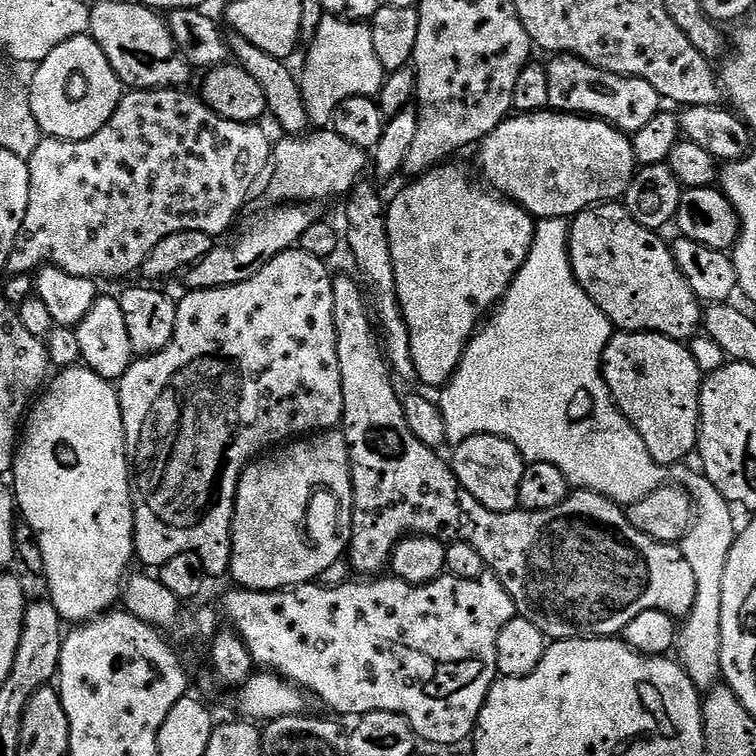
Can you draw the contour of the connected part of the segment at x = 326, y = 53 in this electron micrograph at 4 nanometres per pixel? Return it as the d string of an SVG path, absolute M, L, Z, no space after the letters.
M326 14L314 42L307 45L308 57L304 60L304 73L299 73L300 93L304 109L313 125L328 126L333 123L336 108L346 98L355 96L379 97L386 73L374 50L372 29L367 23L353 22L347 18Z

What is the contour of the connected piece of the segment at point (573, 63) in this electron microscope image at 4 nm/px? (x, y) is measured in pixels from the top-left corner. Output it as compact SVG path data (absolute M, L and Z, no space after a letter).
M556 54L549 60L552 61L546 64L550 78L548 108L553 112L605 120L625 134L635 134L662 111L662 97L658 90L642 78L607 72L567 54Z

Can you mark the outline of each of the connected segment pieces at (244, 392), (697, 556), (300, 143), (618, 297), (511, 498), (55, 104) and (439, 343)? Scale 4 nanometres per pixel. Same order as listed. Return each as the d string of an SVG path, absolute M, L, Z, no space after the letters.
M297 246L275 256L269 264L262 266L262 270L258 270L258 274L254 274L254 278L250 278L246 282L238 282L234 286L226 286L225 288L202 288L189 291L187 293L188 297L186 297L184 301L181 299L176 305L176 329L172 335L172 341L168 343L162 351L154 353L153 356L133 359L130 370L126 370L126 374L118 381L120 409L122 410L122 422L124 423L124 444L128 448L128 459L130 461L131 471L135 473L132 506L136 509L135 559L139 561L139 563L141 560L142 563L149 564L149 566L152 567L149 569L158 570L163 564L170 562L170 558L174 558L174 554L193 552L202 558L204 568L208 571L209 577L227 577L232 567L232 519L234 518L234 510L236 509L236 491L238 490L240 475L242 475L245 468L261 454L267 453L273 446L283 446L297 438L307 437L309 434L319 434L329 430L336 430L341 427L344 419L344 407L342 406L342 374L338 370L338 342L336 341L334 290L332 289L333 273L331 271L328 272L328 266L329 265L325 263L325 261L320 260L314 254L305 252L303 248Z
M684 466L671 469L677 485L692 497L695 515L698 522L688 529L682 541L682 551L686 562L690 562L690 570L694 570L694 586L696 597L692 612L683 617L676 633L674 656L684 667L690 682L701 690L716 687L721 679L720 643L722 642L722 578L726 574L726 558L730 558L730 550L738 535L738 523L732 517L733 505L702 474L696 476L687 472Z
M312 130L307 135L280 139L284 140L277 139L272 150L270 168L273 176L268 184L268 196L276 206L325 202L331 196L347 197L363 177L360 175L364 167L370 164L370 156L365 149L346 142L346 138L334 130Z
M605 202L591 208L585 208L571 221L568 229L568 257L572 263L572 273L576 275L576 280L582 286L582 290L586 290L586 294L590 294L590 298L594 298L594 302L612 319L612 323L617 329L626 332L657 332L663 336L668 336L671 340L688 342L701 331L702 304L701 301L697 300L694 290L690 290L690 282L686 282L686 278L678 270L669 241L667 239L664 241L662 236L659 231L652 231L639 225L631 217L623 203Z
M475 436L466 438L466 442L455 445L450 463L458 482L486 510L495 512L514 512L520 508L518 486L522 486L522 474L526 467L524 455L508 440L497 436Z
M88 34L62 42L58 50L35 65L33 72L32 84L27 85L30 110L38 118L41 133L54 140L85 140L98 134L118 110L126 91L114 66L102 54L102 46Z
M448 162L408 182L386 208L396 293L410 330L410 354L414 354L416 380L432 388L439 389L447 384L456 373L456 367L486 314L491 313L508 293L512 279L526 262L532 243L536 241L534 217L511 200L488 192L471 184L462 169Z

